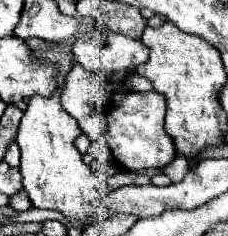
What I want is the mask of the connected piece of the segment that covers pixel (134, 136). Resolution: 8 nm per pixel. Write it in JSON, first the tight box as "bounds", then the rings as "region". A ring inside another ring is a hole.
{"bounds":[105,91,175,171],"region":[[[127,91],[125,97],[107,111],[105,143],[113,151],[115,161],[127,171],[163,169],[175,157],[175,143],[165,131],[165,97],[157,91]]]}

